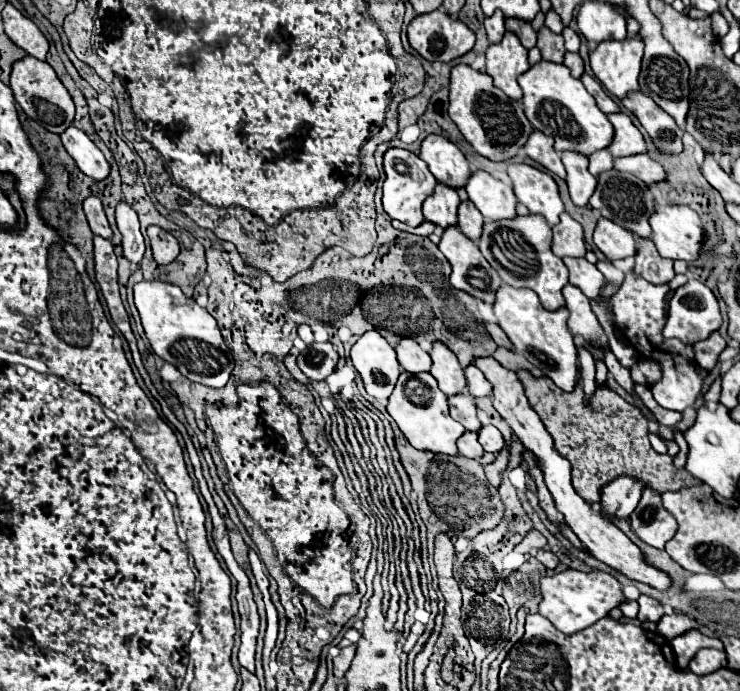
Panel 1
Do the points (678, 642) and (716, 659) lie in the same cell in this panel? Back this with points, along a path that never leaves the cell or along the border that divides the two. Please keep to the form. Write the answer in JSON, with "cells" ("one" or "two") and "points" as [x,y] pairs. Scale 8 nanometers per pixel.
{"cells":"two","points":[[687,669],[690,660],[692,660],[692,658],[694,658],[694,656],[704,648],[715,648],[716,650],[725,651]]}

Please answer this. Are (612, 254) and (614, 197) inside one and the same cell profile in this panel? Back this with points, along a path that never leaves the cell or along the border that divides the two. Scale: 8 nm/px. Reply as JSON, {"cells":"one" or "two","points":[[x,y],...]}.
{"cells":"two","points":[[598,217],[608,218],[608,220],[616,222],[617,225],[633,232],[635,237]]}

